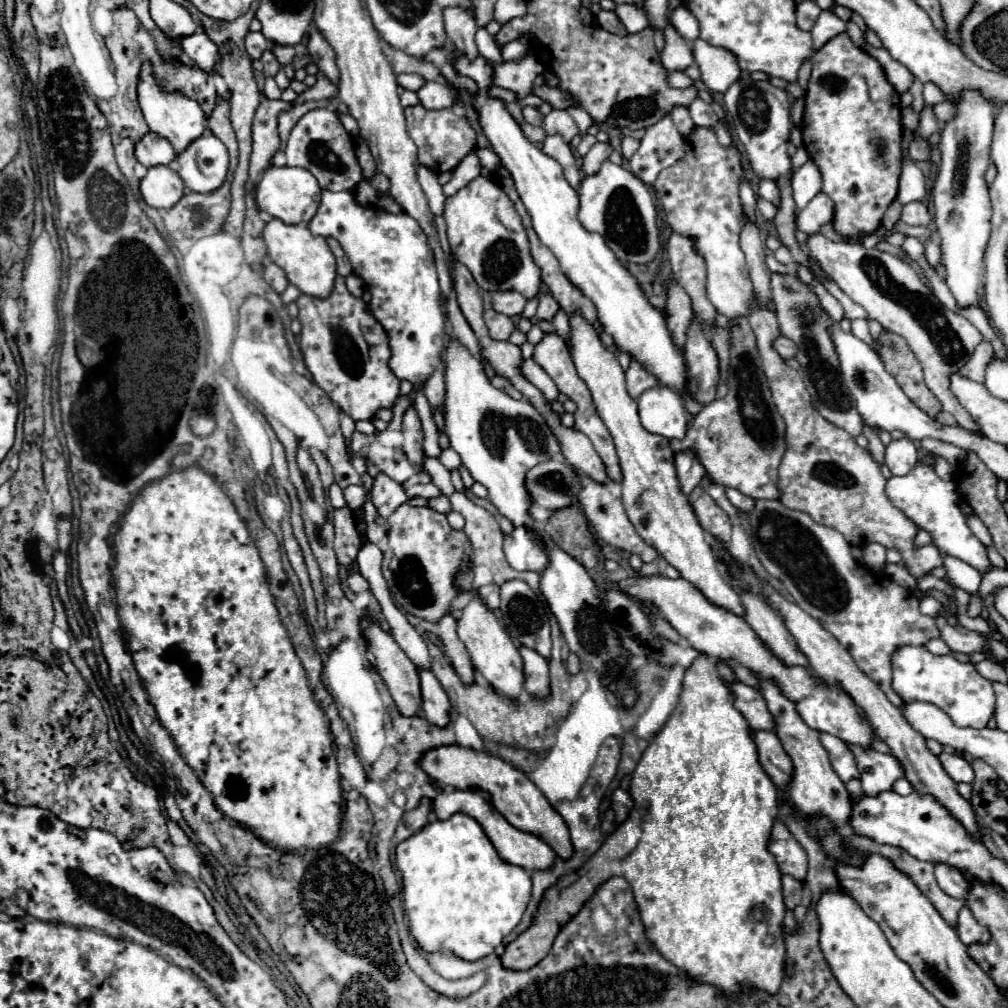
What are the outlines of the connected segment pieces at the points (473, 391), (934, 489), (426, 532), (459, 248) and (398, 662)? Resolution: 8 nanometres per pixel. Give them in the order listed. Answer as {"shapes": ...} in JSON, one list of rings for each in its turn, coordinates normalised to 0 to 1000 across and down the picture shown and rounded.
{"shapes":[[[[446,336],[442,344],[442,398],[440,398],[440,420],[446,443],[456,451],[458,461],[466,467],[470,477],[484,485],[484,495],[508,517],[510,523],[522,523],[534,527],[524,505],[528,493],[522,487],[520,473],[524,465],[534,459],[546,457],[556,449],[556,441],[544,426],[540,414],[520,396],[512,398],[500,388],[488,384],[484,378],[478,358],[474,358],[460,342]]],[[[911,459],[901,471],[897,473],[885,473],[879,479],[879,489],[885,495],[885,499],[913,525],[917,525],[919,529],[923,529],[925,533],[925,541],[935,549],[935,551],[944,551],[956,559],[960,559],[962,563],[970,564],[972,570],[978,570],[984,563],[978,543],[964,531],[964,527],[960,525],[954,507],[952,507],[952,493],[948,489],[948,481],[946,479],[938,479],[933,473],[929,473],[927,465],[923,461]]],[[[397,501],[387,513],[385,545],[381,547],[379,570],[385,578],[389,594],[405,608],[427,618],[437,616],[448,604],[448,596],[454,592],[452,570],[464,563],[468,555],[468,543],[460,527],[450,527],[442,511],[433,509],[427,503]]],[[[476,174],[452,193],[444,195],[440,201],[440,217],[450,255],[466,267],[476,287],[514,289],[522,297],[528,297],[534,291],[538,281],[536,265],[528,259],[516,213],[504,193],[486,176]]],[[[365,614],[365,644],[367,648],[371,650],[373,654],[373,664],[377,668],[377,672],[381,674],[395,705],[401,709],[401,711],[413,711],[417,709],[417,703],[419,703],[419,689],[417,689],[417,676],[415,676],[415,664],[409,660],[409,656],[405,656],[403,648],[397,644],[397,640],[393,640],[391,632],[387,628],[381,628],[375,618],[367,616]]]]}

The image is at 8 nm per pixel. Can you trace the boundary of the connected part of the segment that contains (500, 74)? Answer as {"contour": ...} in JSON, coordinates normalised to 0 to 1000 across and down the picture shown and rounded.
{"contour":[[[524,53],[516,61],[498,61],[490,64],[488,82],[506,90],[512,90],[514,96],[522,96],[528,88],[532,74],[540,72],[540,64],[530,53]]]}

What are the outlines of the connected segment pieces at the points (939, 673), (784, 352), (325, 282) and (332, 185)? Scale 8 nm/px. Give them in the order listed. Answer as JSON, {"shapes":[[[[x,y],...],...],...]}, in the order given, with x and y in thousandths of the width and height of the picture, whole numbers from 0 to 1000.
{"shapes":[[[[899,640],[889,644],[889,648],[885,650],[885,664],[887,664],[885,682],[897,693],[897,697],[903,695],[925,697],[933,701],[950,721],[974,723],[986,709],[984,678],[976,674],[966,660],[956,660],[944,650],[931,652],[917,642]]],[[[772,334],[772,336],[768,338],[768,346],[770,346],[778,356],[790,354],[790,340],[784,338],[782,334]]],[[[270,217],[262,227],[262,239],[266,245],[268,257],[284,269],[286,279],[290,283],[294,283],[304,293],[325,295],[333,275],[333,257],[325,247],[325,241],[321,235],[310,233],[304,221],[284,223],[278,217]]],[[[312,108],[312,110],[306,110],[306,112],[294,122],[294,126],[290,128],[282,152],[284,152],[284,158],[286,158],[286,164],[288,164],[288,166],[302,166],[302,168],[306,168],[306,170],[315,178],[315,182],[317,182],[319,188],[329,188],[329,189],[341,189],[341,188],[345,188],[345,189],[349,189],[349,188],[353,188],[353,184],[359,180],[359,168],[357,168],[353,150],[351,150],[351,154],[349,154],[347,134],[345,134],[345,130],[339,126],[337,114],[335,114],[335,110],[331,110],[331,108]]]]}

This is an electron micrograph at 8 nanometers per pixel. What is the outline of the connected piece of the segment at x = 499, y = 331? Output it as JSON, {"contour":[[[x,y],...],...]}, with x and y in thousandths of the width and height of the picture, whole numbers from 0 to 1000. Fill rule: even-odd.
{"contour":[[[484,305],[480,309],[480,316],[482,316],[482,322],[484,322],[484,328],[486,328],[486,334],[488,336],[494,336],[494,338],[502,338],[506,334],[506,330],[510,328],[510,320],[504,313],[498,313],[498,311],[492,311],[488,305]]]}

